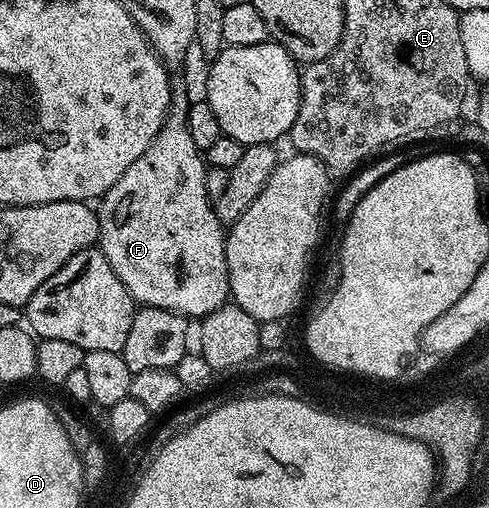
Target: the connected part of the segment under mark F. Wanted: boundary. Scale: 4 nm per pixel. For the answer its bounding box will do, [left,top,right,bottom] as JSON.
[97,93,231,317]

